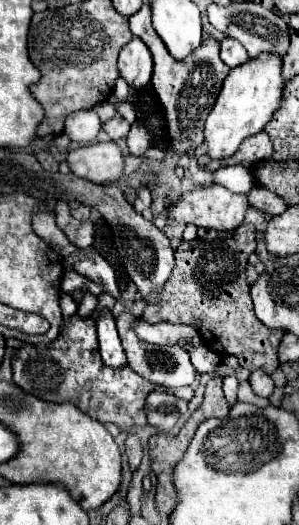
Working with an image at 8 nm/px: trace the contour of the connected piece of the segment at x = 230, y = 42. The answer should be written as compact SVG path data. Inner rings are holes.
M228 37L222 41L220 57L232 69L238 67L238 65L244 65L250 59L248 53L246 53L246 49L240 45L240 41L234 41L234 39L228 39Z

